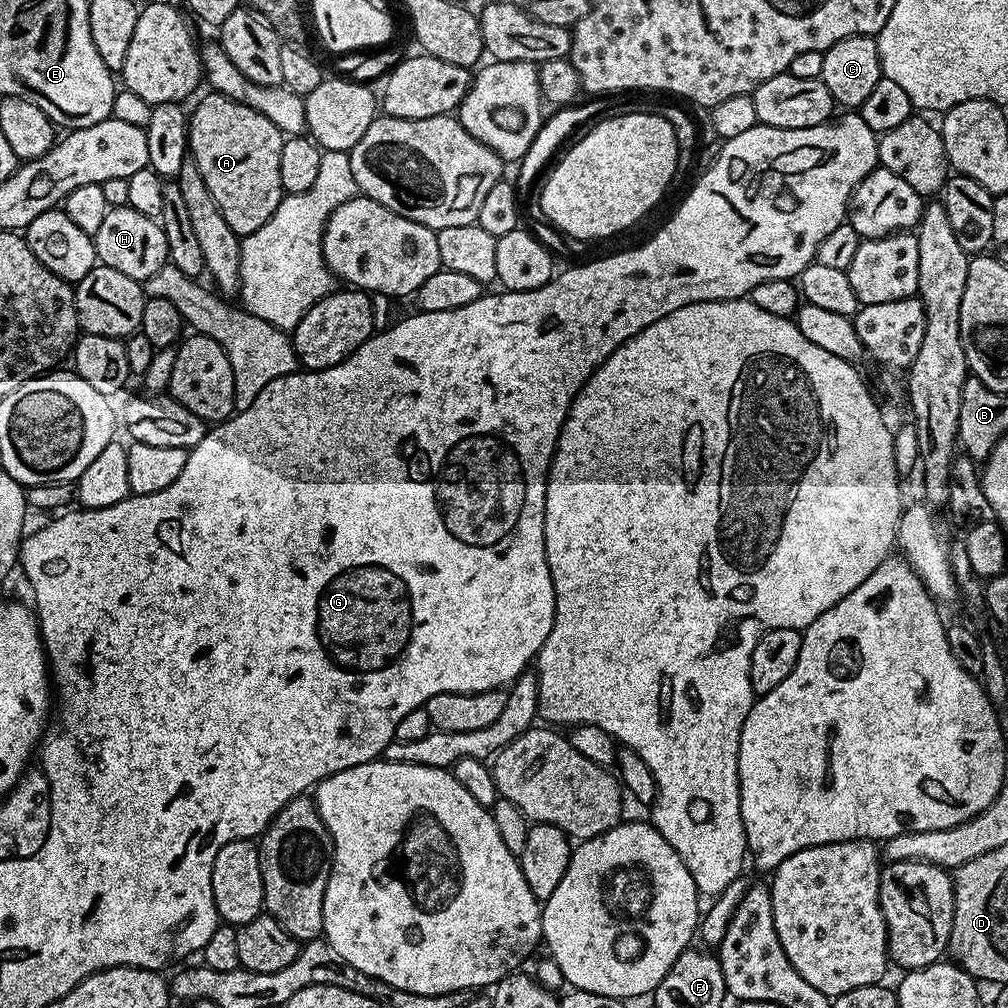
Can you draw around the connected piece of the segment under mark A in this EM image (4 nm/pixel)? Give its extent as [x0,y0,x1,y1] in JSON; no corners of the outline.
[188,94,285,238]

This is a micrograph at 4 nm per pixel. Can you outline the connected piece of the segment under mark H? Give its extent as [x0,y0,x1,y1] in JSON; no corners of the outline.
[94,206,169,282]

